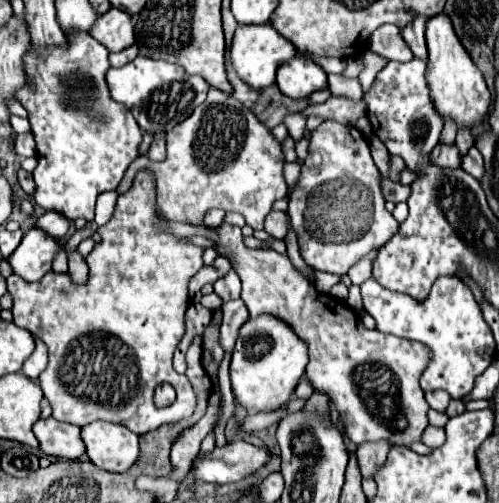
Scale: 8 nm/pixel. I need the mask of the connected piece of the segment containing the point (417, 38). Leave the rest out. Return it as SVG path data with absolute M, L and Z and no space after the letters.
M416 17L408 27L404 27L400 31L404 43L408 45L408 49L412 51L412 55L416 59L426 61L428 59L428 51L426 51L426 39L424 39L424 25L426 25L428 17Z

